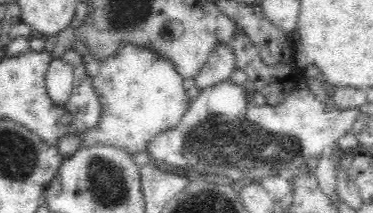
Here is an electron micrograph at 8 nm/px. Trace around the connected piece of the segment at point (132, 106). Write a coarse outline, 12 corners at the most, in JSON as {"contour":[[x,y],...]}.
{"contour":[[124,46],[87,62],[98,122],[81,146],[144,152],[190,106],[159,54]]}

